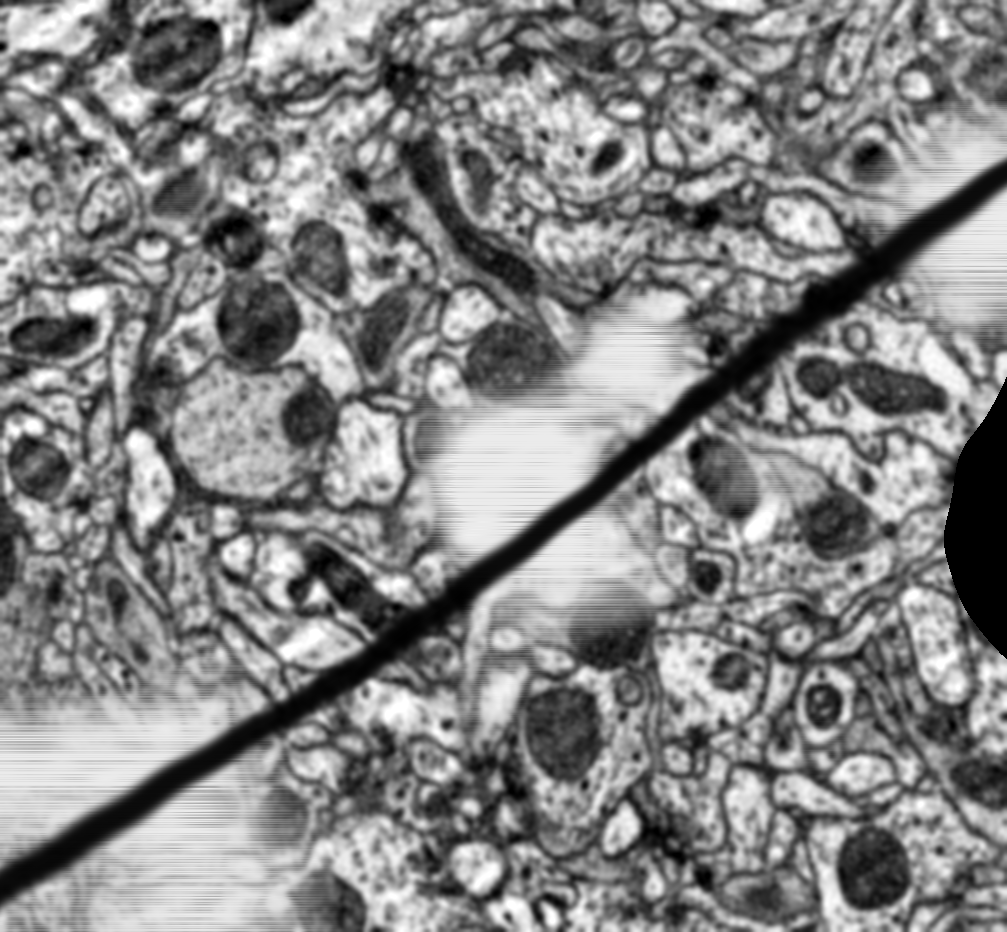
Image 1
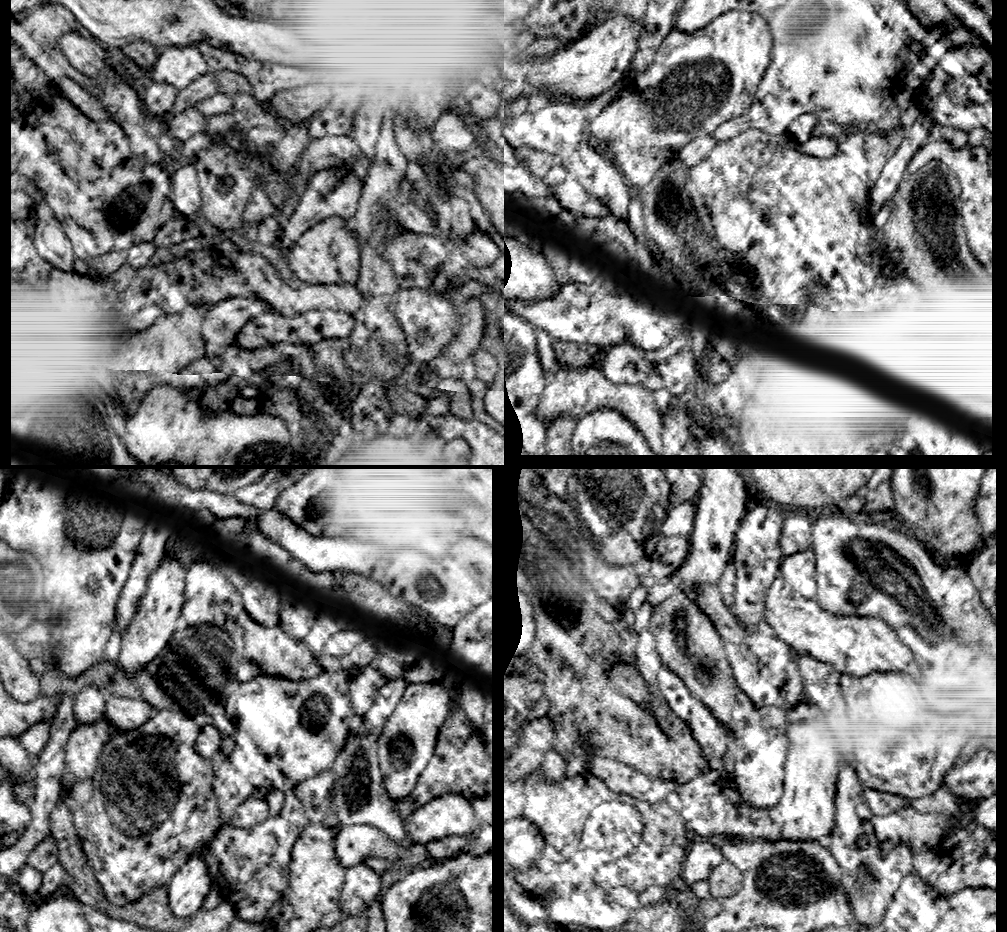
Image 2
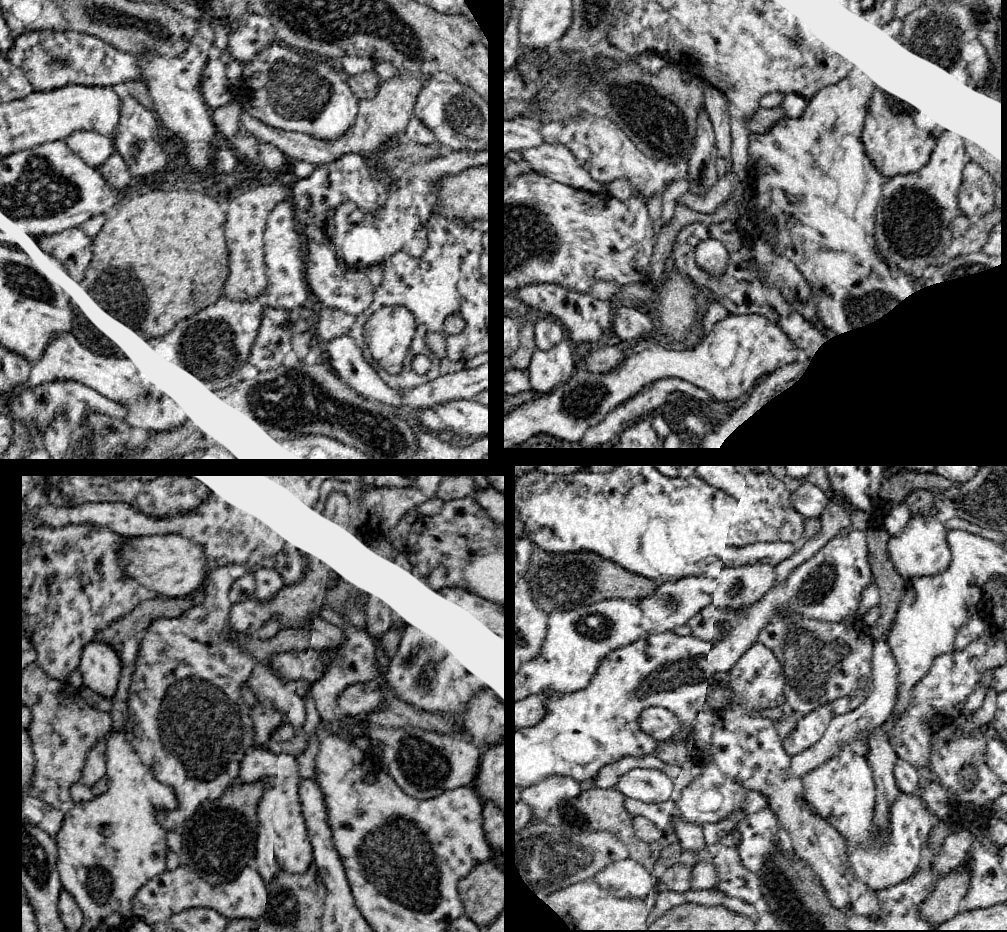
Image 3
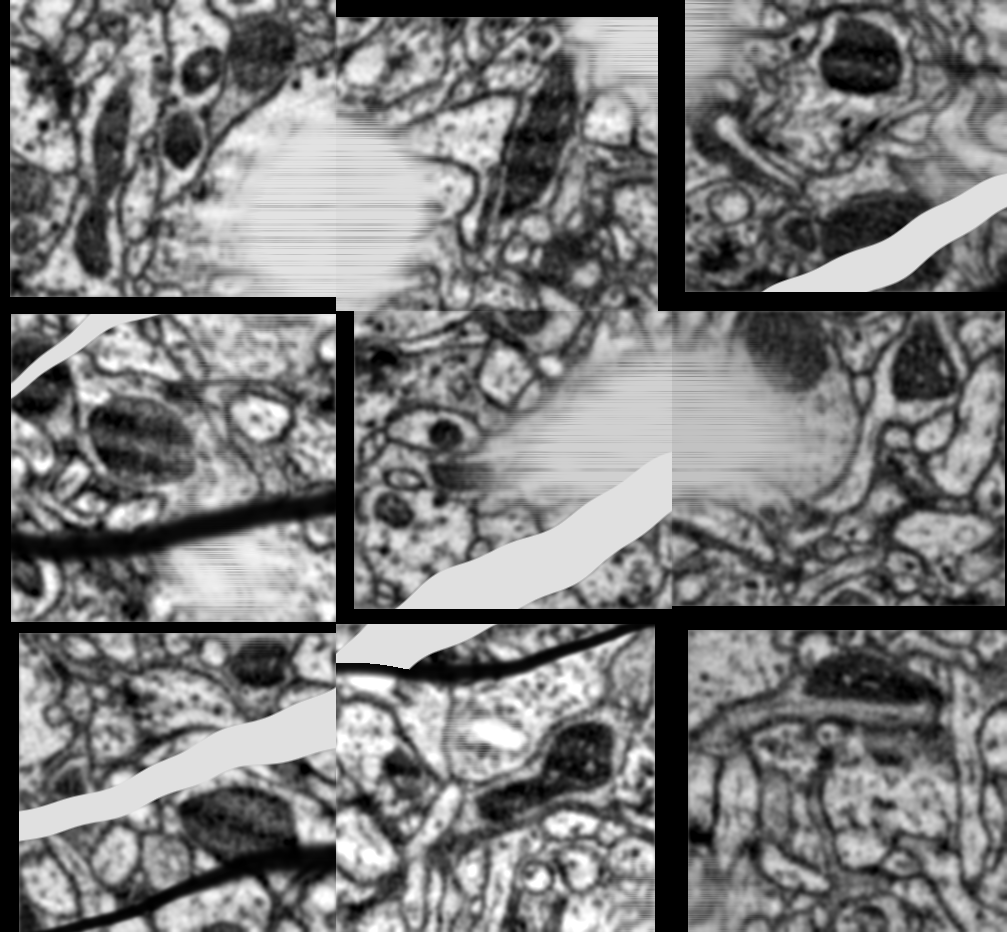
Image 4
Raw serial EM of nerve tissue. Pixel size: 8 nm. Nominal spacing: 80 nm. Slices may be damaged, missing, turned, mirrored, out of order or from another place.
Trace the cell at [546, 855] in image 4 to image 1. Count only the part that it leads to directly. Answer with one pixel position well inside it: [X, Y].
[15, 244]

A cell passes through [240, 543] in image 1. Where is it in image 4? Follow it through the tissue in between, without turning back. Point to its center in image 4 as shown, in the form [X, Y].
[932, 437]

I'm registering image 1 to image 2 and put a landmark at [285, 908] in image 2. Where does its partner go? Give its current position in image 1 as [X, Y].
[715, 853]

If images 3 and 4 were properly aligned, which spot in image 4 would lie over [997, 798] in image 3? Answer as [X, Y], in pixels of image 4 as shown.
[829, 926]

